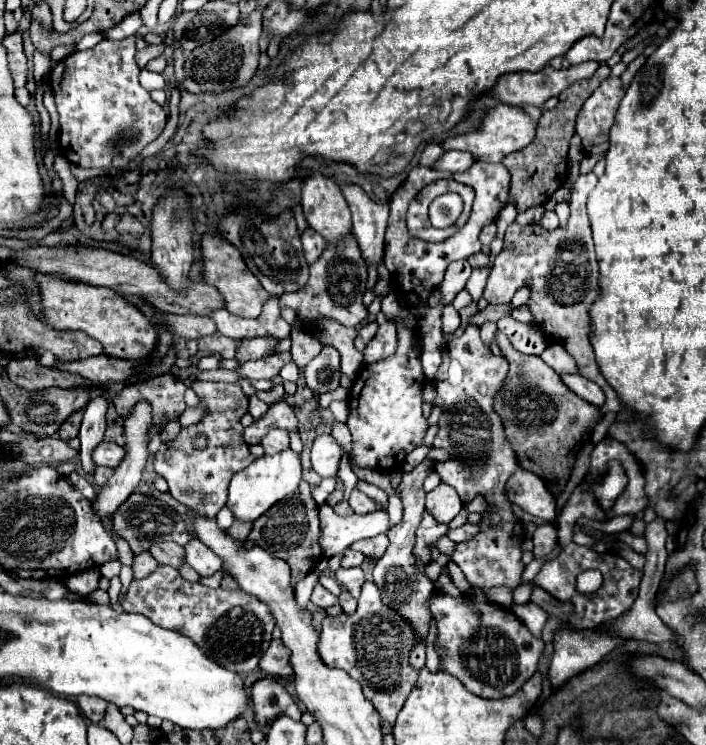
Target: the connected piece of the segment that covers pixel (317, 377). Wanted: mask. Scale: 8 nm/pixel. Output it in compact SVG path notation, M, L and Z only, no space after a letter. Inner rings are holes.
M328 345L322 347L322 353L314 357L304 371L306 385L318 395L334 391L340 385L340 375L340 353Z

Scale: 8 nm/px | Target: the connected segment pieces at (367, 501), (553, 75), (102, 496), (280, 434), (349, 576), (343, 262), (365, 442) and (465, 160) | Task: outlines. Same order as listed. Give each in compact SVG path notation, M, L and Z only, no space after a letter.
M354 489L354 491L350 493L350 499L348 499L348 503L350 503L350 507L352 507L352 511L354 511L356 515L374 513L374 511L380 511L380 509L382 509L382 507L378 507L378 505L374 503L374 499L370 499L368 495L360 493L358 489Z
M588 61L560 71L548 65L538 73L508 73L498 79L496 87L490 93L514 107L522 107L522 105L542 107L546 99L558 97L558 93L562 93L568 85L592 77L596 69L598 63Z
M140 401L140 403L132 409L130 417L124 419L126 457L124 457L124 461L116 467L112 479L110 479L102 489L98 489L96 499L92 501L92 509L94 509L94 513L96 513L100 519L110 517L110 515L118 509L118 505L124 503L124 501L128 499L128 495L138 487L140 477L142 477L142 471L144 471L144 465L146 465L146 459L148 459L148 437L146 437L146 435L148 435L150 425L152 425L152 407L150 407L148 403L144 403L144 401Z
M272 429L264 439L262 439L262 447L266 451L266 455L276 455L282 453L284 449L288 449L288 433L282 429Z
M340 567L336 571L336 581L342 583L352 593L354 599L358 599L360 597L360 587L364 583L364 571L360 567L352 567L352 569Z
M354 237L340 241L338 245L328 245L324 255L310 265L310 281L304 289L294 295L280 297L280 309L290 307L296 311L298 329L306 331L312 327L312 321L326 317L344 327L358 327L366 317L368 309L362 303L362 295L366 291L366 263L360 255L358 243Z
M398 325L398 347L396 353L384 361L364 365L360 375L356 377L354 385L350 387L348 393L348 407L350 407L350 417L348 417L348 429L352 433L352 459L358 463L358 467L380 467L382 471L398 471L406 459L406 455L418 447L426 435L426 417L422 415L422 379L424 371L420 363L414 363L420 357L420 351L416 351L418 343L418 331L416 329L406 329L404 325Z
M446 151L442 155L442 159L438 159L434 163L434 169L440 169L440 171L448 171L448 173L454 173L454 171L466 171L472 167L476 159L468 153L468 151Z

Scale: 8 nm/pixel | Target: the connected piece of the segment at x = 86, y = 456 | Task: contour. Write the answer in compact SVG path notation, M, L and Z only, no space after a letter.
M100 391L94 393L94 397L90 399L90 403L84 409L84 419L82 419L78 437L82 441L82 445L80 445L82 469L88 475L92 475L92 469L96 467L92 461L92 449L96 445L100 445L104 431L106 431L106 409L108 409L108 403Z

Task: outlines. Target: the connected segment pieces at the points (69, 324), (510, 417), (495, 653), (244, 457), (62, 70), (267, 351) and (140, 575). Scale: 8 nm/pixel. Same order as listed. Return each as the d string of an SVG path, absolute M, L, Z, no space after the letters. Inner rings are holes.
M36 273L42 291L44 323L54 329L78 329L102 343L104 353L116 359L146 361L158 343L158 329L140 309L108 287L96 287L80 281L62 281L52 275Z
M500 331L498 347L510 369L504 385L494 397L494 411L504 423L504 435L508 437L520 467L536 473L546 485L552 485L552 493L558 497L570 479L578 449L590 441L594 427L602 419L600 411L592 403L576 397L540 357L516 351L510 339Z
M434 591L430 611L438 629L434 647L440 651L440 669L464 683L470 693L484 699L510 697L536 673L538 639L508 607Z
M194 381L192 389L204 403L206 415L200 423L182 429L176 439L162 443L162 449L156 453L154 459L154 469L168 481L170 495L174 499L194 509L198 515L214 519L226 503L228 481L232 479L232 475L242 471L256 459L242 439L244 429L240 425L242 415L248 413L248 397L238 383ZM198 435L204 435L208 441L204 449L194 447L194 439Z
M134 37L120 41L104 39L94 49L76 51L62 59L50 75L56 107L60 113L60 151L70 163L80 167L126 167L150 141L154 141L166 125L166 111L150 99L150 93L138 83L140 67L134 61Z
M254 337L254 339L242 339L236 347L236 361L246 363L250 359L262 359L276 353L278 339L274 337Z
M140 553L140 555L134 557L134 565L132 567L134 567L134 579L144 579L150 573L156 571L158 563L156 563L156 559L150 557L150 553Z

